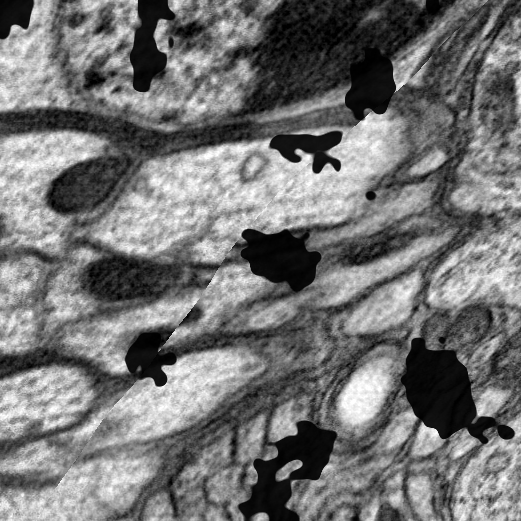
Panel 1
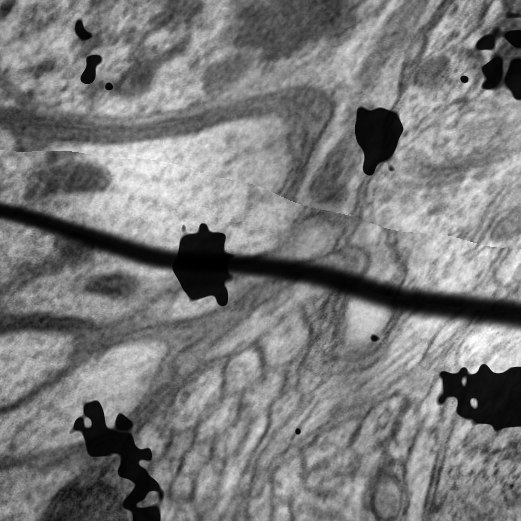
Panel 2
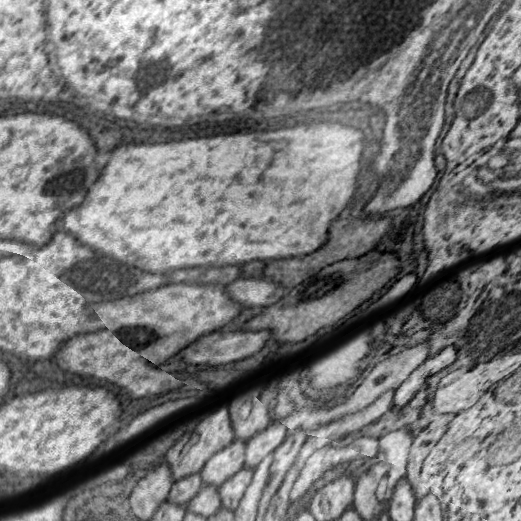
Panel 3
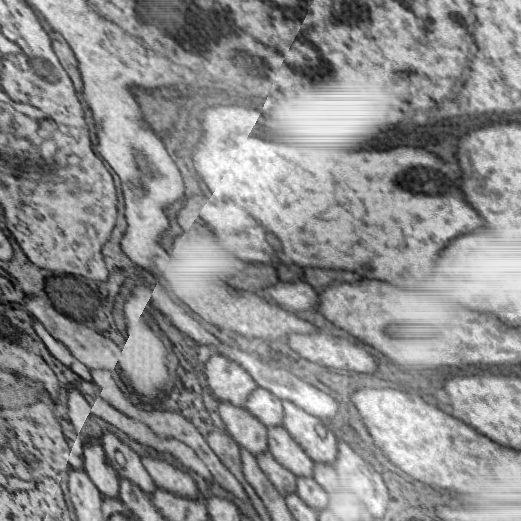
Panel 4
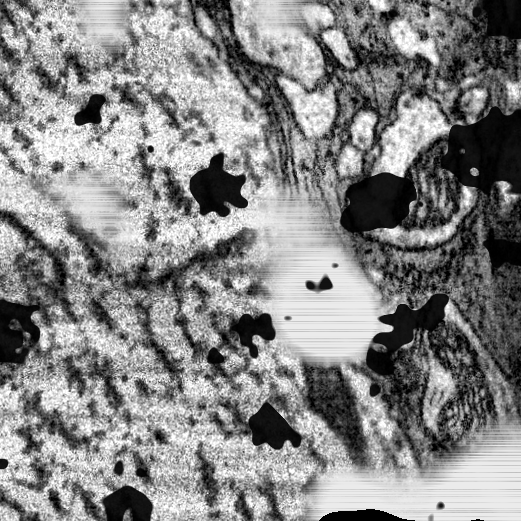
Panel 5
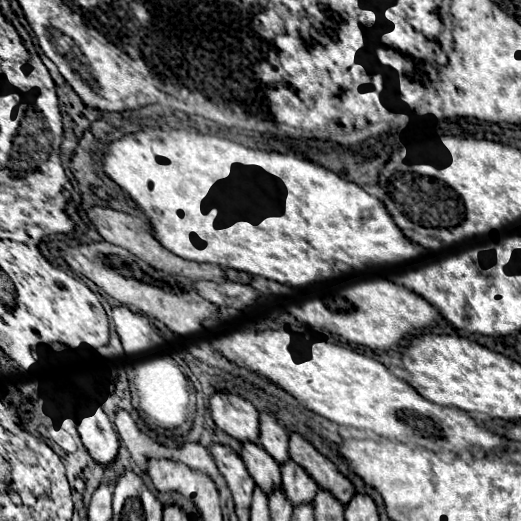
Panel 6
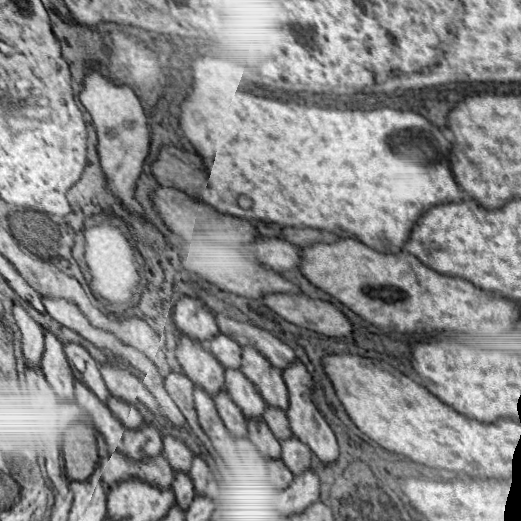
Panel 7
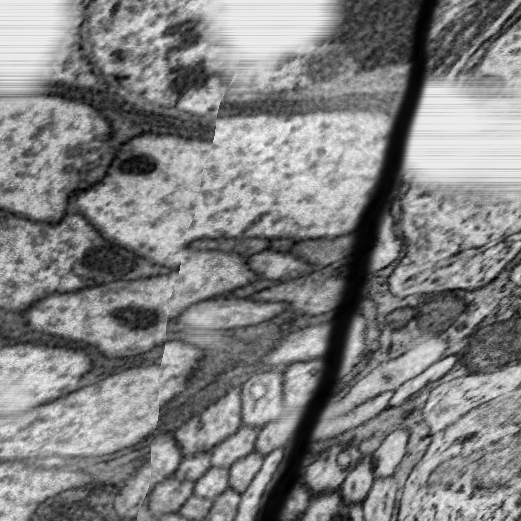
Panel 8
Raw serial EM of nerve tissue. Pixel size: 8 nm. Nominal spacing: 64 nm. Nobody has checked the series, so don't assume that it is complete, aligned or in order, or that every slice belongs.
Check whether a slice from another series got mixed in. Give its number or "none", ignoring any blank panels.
5

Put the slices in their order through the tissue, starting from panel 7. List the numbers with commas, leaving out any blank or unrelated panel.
7, 4, 2, 8, 3, 1, 6

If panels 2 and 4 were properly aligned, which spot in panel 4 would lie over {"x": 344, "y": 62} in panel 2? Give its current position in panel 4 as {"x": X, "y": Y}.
{"x": 130, "y": 62}

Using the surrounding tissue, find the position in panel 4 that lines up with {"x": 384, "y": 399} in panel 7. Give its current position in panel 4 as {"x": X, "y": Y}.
{"x": 427, "y": 436}

